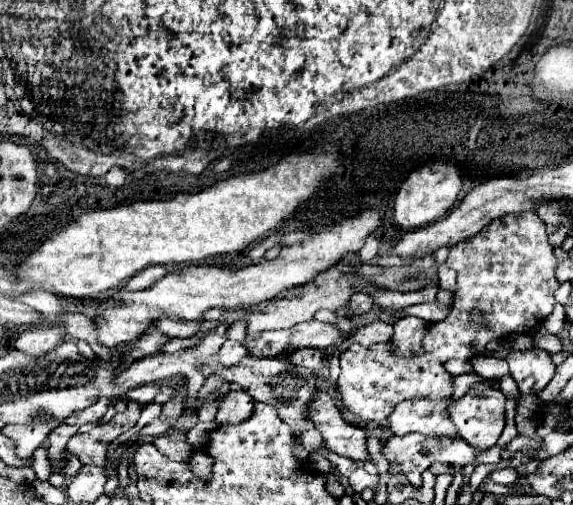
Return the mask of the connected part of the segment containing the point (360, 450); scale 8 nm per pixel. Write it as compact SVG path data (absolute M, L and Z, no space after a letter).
M317 393L317 401L313 401L309 419L315 421L315 427L321 431L325 445L329 445L329 449L335 453L349 459L373 461L367 451L367 429L347 423L327 393Z

